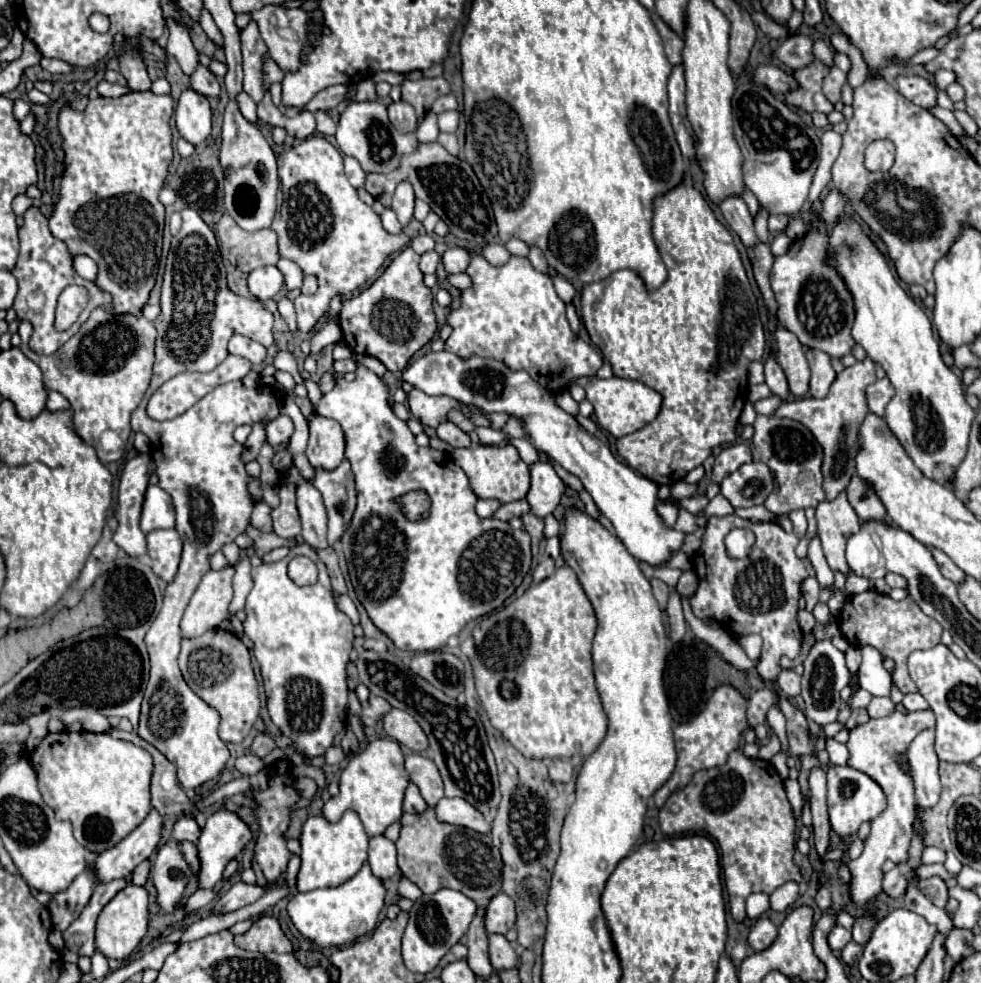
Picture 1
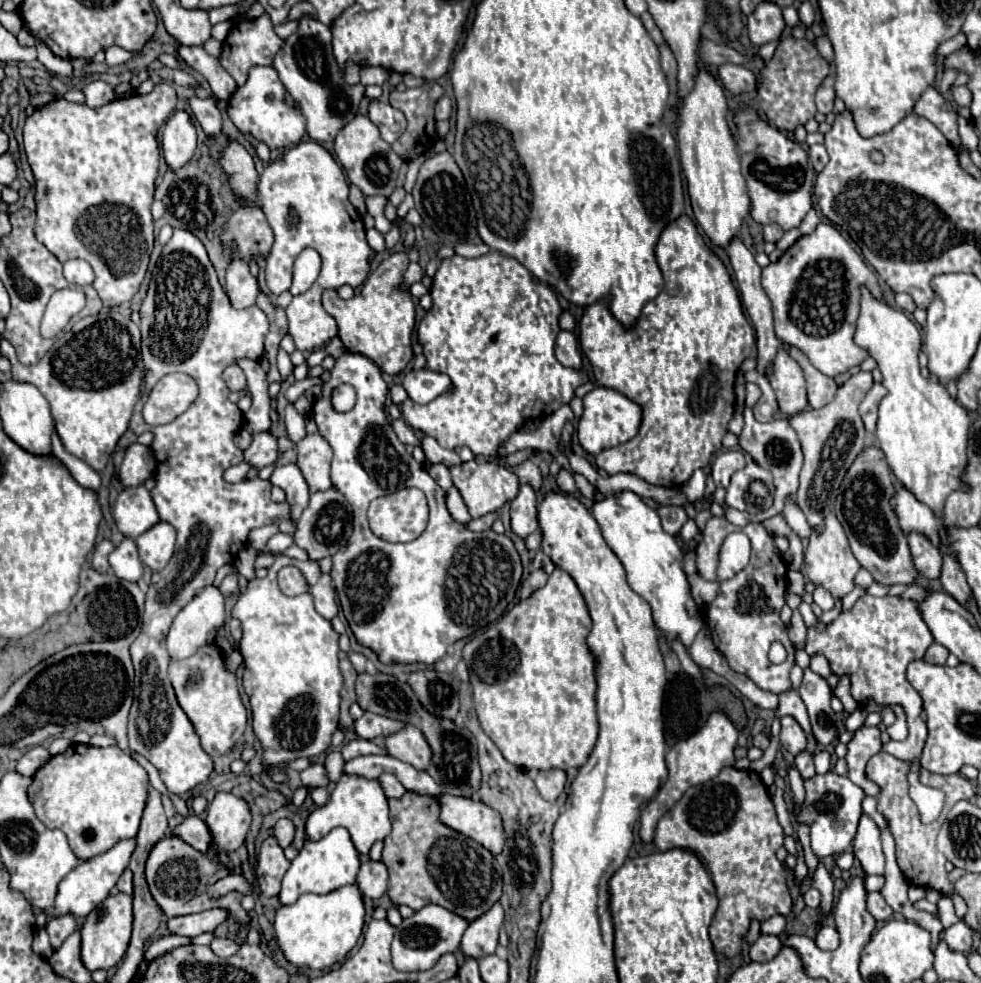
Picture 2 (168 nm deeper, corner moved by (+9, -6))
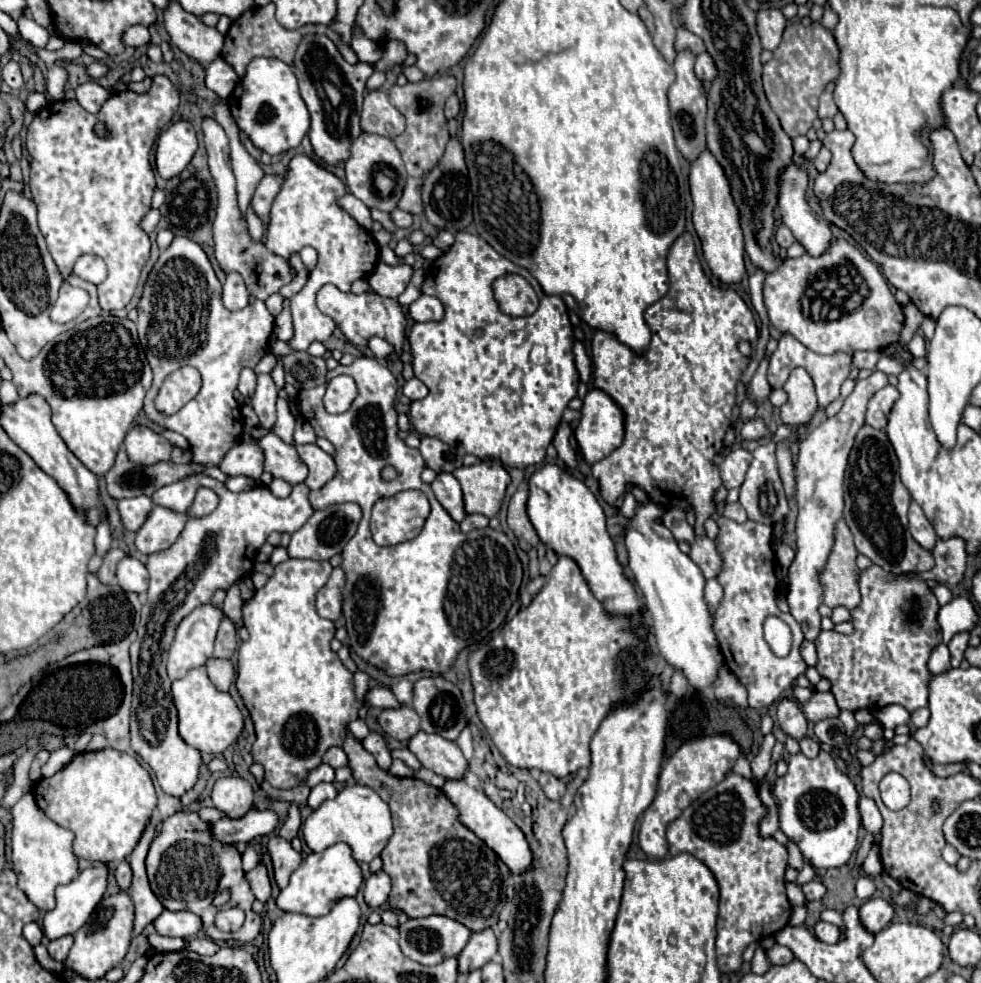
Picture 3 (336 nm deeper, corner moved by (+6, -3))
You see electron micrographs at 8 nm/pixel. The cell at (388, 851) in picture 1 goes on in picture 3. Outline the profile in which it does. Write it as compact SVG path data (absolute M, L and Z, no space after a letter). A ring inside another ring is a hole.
M379 870L379 872L371 874L371 876L365 880L365 902L367 902L371 908L379 908L381 904L387 902L389 890L391 890L389 874L383 872L383 870Z

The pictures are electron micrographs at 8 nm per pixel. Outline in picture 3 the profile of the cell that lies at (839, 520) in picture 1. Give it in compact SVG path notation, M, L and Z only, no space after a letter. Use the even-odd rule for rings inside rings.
M845 520L835 524L835 544L833 550L819 574L823 586L823 602L829 608L845 606L853 610L859 602L859 568L857 568L857 550L853 544L851 530Z

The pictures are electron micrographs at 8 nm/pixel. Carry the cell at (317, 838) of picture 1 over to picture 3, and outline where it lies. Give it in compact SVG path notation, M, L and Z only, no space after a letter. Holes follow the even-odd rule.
M333 844L325 852L311 852L303 858L301 866L291 874L291 882L281 890L277 906L283 912L301 912L307 916L323 916L331 910L333 902L343 896L355 896L363 882L361 868L353 860L351 848L347 844Z

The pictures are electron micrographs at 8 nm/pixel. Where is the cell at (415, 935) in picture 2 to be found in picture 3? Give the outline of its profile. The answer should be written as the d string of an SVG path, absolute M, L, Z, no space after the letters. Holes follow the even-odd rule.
M433 914L433 916L425 916L425 918L407 920L405 924L399 926L399 934L401 934L399 946L407 958L411 958L419 964L425 964L425 966L435 966L449 956L457 956L465 948L467 940L471 936L471 930L453 918Z

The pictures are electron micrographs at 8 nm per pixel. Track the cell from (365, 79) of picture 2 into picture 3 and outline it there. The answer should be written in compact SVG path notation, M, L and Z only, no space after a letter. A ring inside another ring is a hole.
M391 40L391 42L387 42L387 46L383 48L383 56L381 56L381 60L375 62L373 66L375 66L375 70L387 74L393 66L401 64L401 62L405 60L405 56L407 56L407 50L405 50L403 42L395 42L395 40Z

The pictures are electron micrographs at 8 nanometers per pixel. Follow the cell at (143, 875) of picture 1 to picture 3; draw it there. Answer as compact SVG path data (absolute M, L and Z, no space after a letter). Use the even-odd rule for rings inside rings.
M121 860L119 866L115 868L115 878L117 878L121 890L129 890L129 886L131 886L131 866L125 860Z

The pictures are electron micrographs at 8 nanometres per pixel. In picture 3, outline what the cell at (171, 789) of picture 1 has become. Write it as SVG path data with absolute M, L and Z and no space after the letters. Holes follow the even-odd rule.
M153 816L149 820L139 844L135 846L135 850L129 856L129 864L133 868L131 898L135 902L135 936L139 936L143 932L143 928L147 924L151 924L165 910L163 904L153 894L149 880L147 880L147 872L145 872L145 858L147 858L147 852L149 852L149 844L155 838L155 828L157 828L157 818Z

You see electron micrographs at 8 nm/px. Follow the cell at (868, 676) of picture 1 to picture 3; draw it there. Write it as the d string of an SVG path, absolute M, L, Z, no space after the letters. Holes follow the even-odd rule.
M891 704L891 706L885 706L877 712L877 720L883 724L883 728L897 728L901 724L907 724L909 722L909 712L899 706L899 704Z

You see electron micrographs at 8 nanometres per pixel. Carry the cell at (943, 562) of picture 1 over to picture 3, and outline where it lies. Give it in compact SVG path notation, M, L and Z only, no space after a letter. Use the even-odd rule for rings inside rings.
M913 502L909 508L909 532L925 550L933 552L933 544L937 544L937 532L933 532L933 526L917 502Z

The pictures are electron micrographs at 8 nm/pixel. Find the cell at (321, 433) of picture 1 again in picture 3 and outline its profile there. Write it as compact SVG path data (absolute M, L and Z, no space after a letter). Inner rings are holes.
M303 444L297 446L297 452L301 456L301 460L307 464L309 468L309 476L305 480L305 484L311 490L319 490L323 488L329 480L333 480L333 476L337 474L337 466L331 454L327 454L325 450L321 450L317 444Z

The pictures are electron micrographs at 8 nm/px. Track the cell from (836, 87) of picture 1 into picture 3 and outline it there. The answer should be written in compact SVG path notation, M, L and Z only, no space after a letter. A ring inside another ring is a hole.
M827 84L825 92L819 98L819 118L833 118L839 110L833 102L833 88L835 88L835 84Z

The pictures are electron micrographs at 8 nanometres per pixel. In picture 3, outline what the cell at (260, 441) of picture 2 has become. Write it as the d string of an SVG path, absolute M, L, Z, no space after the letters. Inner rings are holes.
M253 440L253 442L239 442L235 448L231 448L223 458L223 462L219 464L219 468L229 476L245 474L257 480L263 474L263 462L265 454L261 452L261 448L257 448L257 442Z

